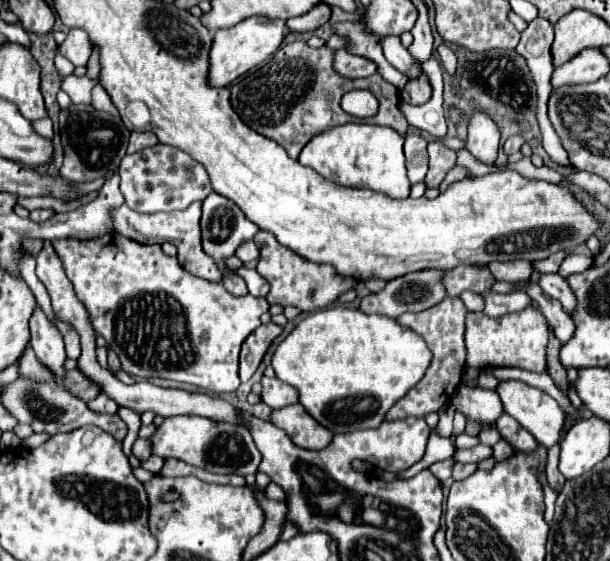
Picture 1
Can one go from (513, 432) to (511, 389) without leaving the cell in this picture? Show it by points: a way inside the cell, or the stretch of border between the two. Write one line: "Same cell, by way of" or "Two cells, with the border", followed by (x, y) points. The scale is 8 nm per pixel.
Two cells, with the border (503, 413), (509, 414), (514, 420), (517, 420), (536, 438), (539, 445)

